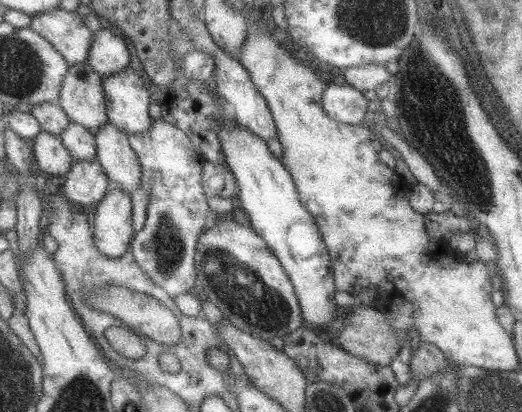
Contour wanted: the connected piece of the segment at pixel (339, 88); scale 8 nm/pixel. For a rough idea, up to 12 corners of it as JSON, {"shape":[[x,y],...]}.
{"shape":[[330,83],[323,107],[333,119],[366,124],[369,100],[354,85]]}

